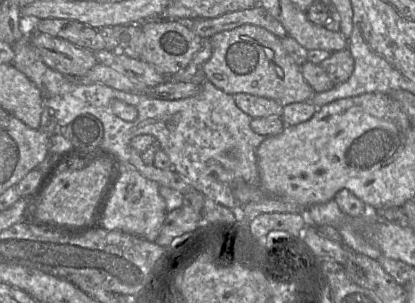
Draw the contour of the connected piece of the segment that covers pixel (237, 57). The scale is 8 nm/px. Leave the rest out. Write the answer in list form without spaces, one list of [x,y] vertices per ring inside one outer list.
[[[245,24],[235,29],[215,34],[210,38],[210,42],[212,55],[204,65],[204,72],[207,80],[227,94],[248,93],[272,99],[283,107],[292,103],[309,101],[315,94],[312,87],[305,80],[301,66],[294,62],[282,46],[281,38],[263,27]]]

